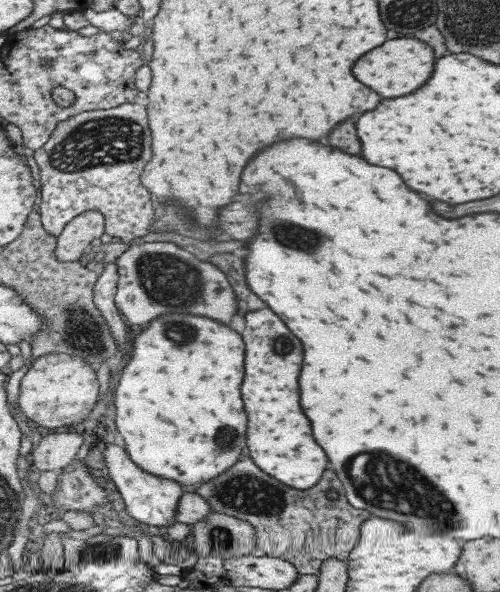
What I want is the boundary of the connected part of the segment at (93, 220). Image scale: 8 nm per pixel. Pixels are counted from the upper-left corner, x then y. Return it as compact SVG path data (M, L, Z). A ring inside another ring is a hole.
M101 211L81 213L65 226L58 238L57 257L76 262L91 248L91 243L106 233L106 217Z

